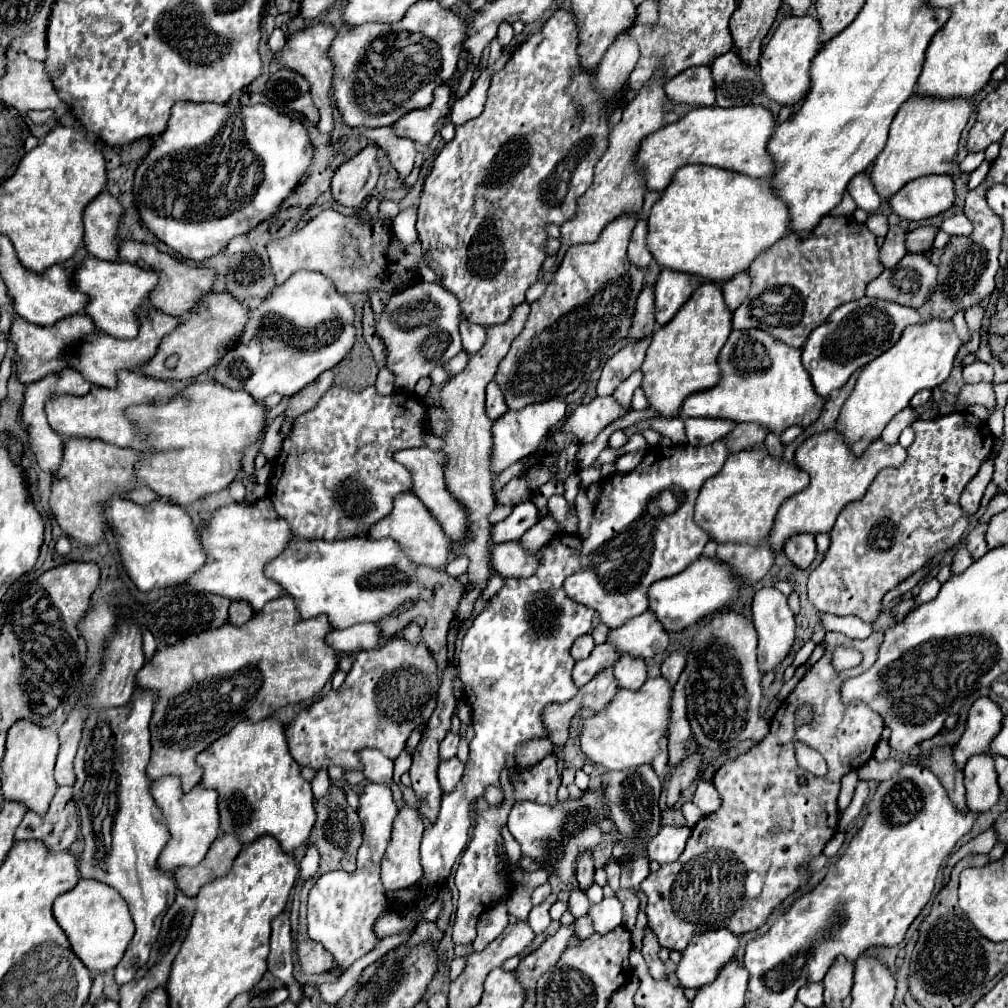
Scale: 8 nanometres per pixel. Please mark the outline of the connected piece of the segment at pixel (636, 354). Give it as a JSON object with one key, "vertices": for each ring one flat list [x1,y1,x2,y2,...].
{"vertices":[[644,338,640,342,630,342,620,352,616,352,602,368,602,376,600,376,596,394,598,396,610,396,614,392,614,388,624,378,628,378,628,374,636,372,642,366,648,344,650,344,650,338]]}

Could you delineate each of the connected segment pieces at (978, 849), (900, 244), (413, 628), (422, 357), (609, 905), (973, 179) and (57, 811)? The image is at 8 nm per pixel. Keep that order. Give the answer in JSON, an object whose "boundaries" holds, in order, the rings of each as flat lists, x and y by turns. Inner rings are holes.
{"boundaries":[[[990,828,990,830,982,832,980,836,976,836,974,840,970,840,968,844,964,844,962,848,958,848,954,854,950,854,950,858,948,858,948,862,946,862,946,868,944,868,942,886,948,884,950,870,952,870,960,860,964,860,964,858,970,856,970,854,988,854,994,844,996,844,996,832,994,832,994,828]],[[892,226,884,246,880,248,880,262,884,264,884,268,892,268,900,262,900,258,906,254,906,246,904,246,906,234,902,230,902,226]],[[408,624,402,632,404,640,410,644,410,646,418,646,422,644,422,636,420,636,420,626,418,624]],[[416,280,412,286,404,286,404,290,398,290,396,294,390,294,386,298,384,310,380,318,376,320,376,334,382,338,386,346,386,368,394,374,394,388,414,392,414,386,418,378,428,376,432,368,446,364,450,358,454,358,458,352,462,352,462,342,458,334,460,324,460,302,454,294,444,290,440,284,430,284]],[[606,896,600,904,592,904,588,910,588,916,592,918,592,926,598,934,606,934,608,930,614,930,620,926,620,912,622,904,616,896]],[[984,160,972,174,970,174,970,180,968,180,968,188,972,190,972,188,976,188,984,178,986,178,986,174,988,174,988,170,990,170,990,164]],[[60,786,44,818,40,818,36,812,26,812,22,824,16,830,16,840,40,840,52,852,62,852,68,850,78,838,78,830,80,818,72,798,72,788]]]}

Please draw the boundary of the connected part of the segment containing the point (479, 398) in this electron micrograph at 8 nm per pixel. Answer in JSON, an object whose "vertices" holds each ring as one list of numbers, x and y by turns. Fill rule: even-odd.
{"vertices":[[522,302,514,308,508,322,498,326,486,326,486,340,484,346,468,356,466,368,448,380,440,392,440,408,448,414,448,432,442,436,444,446,440,452,446,456,444,466,444,478,448,492,466,508,468,512,468,542,452,542,452,552,456,556,466,556,470,560,468,564,468,582,472,584,472,590,464,590,462,600,454,612,454,620,464,624,474,610,474,602,478,600,480,592,486,588,486,582,490,578,490,566,488,566,488,554,490,554,490,522,488,514,494,510,496,500,492,494,492,472,488,464,490,448,492,448,492,420,486,416,484,410,484,396,488,382,494,380,494,374,498,370,498,364,508,354,512,340,522,332,526,318,530,312,530,304]]}

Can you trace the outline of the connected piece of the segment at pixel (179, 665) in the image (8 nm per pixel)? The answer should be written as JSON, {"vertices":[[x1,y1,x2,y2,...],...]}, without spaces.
{"vertices":[[280,596,268,602,264,610,256,612,252,620,242,626,226,622,224,626,218,626,218,630,190,634,184,638,184,642,176,642,176,646,164,646,158,650,154,658,136,674,138,688,154,690,158,694,150,720,152,758,146,768,148,778,156,780,160,776,172,774,180,778,182,790,190,792,202,778,202,770,194,760,200,750,228,734,228,730,242,720,264,720,272,716,274,710,290,702,302,702,318,694,336,672,336,652,324,640,324,634,330,630,332,628,324,614,304,620,296,610,294,600,290,596]]}

